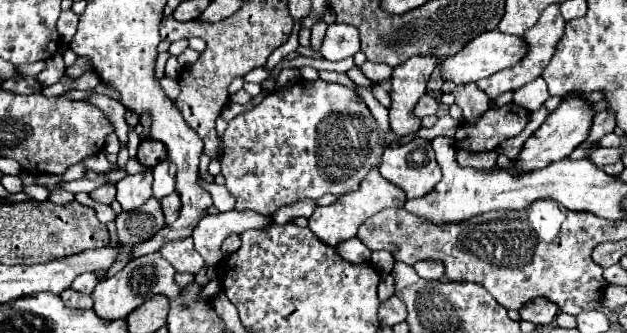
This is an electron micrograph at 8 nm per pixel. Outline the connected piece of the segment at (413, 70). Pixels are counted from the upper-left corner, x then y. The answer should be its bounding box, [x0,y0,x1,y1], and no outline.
[389,56,437,136]

